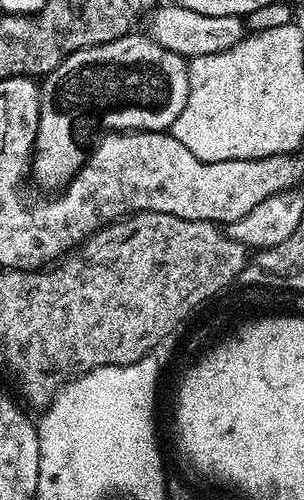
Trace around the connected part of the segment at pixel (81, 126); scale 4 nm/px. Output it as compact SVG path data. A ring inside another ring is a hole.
M133 31L114 41L92 45L67 55L59 67L45 74L39 88L41 101L38 103L37 134L33 140L31 177L38 186L46 185L49 188L46 190L57 191L67 185L85 164L86 146L94 140L97 121L101 121L102 130L105 131L159 133L172 127L179 111L183 111L187 103L189 66L186 58L175 51L167 51L167 47L159 47L152 37L140 37L137 31Z

